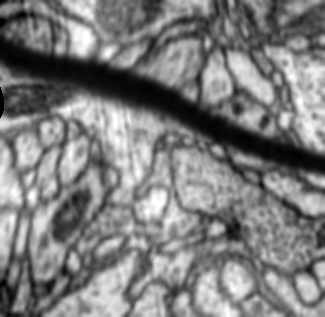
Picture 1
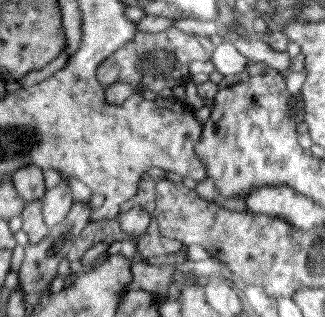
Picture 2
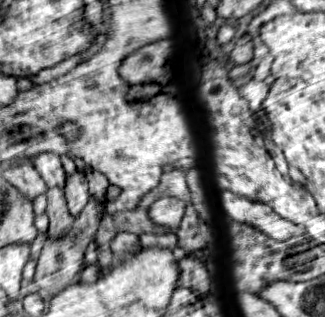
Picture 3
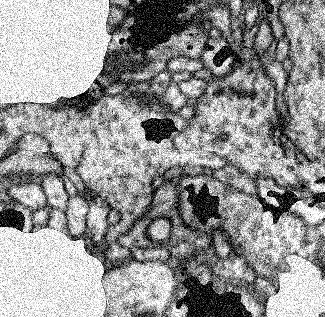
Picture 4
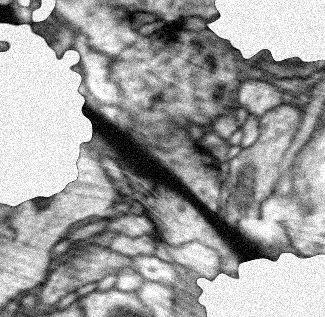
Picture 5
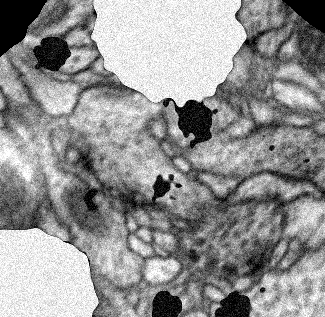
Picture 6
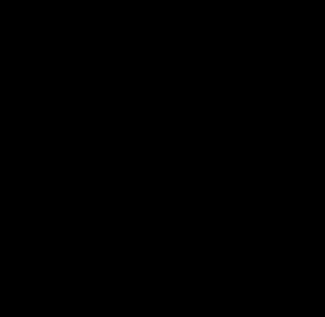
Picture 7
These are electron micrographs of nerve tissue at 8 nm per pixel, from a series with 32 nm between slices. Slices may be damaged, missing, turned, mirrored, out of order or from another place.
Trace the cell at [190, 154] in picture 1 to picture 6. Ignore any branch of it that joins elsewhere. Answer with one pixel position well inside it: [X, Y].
[292, 152]

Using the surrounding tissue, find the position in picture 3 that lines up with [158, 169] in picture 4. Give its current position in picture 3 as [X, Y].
[167, 158]

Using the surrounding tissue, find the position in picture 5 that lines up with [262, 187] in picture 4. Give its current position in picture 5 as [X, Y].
[105, 96]

